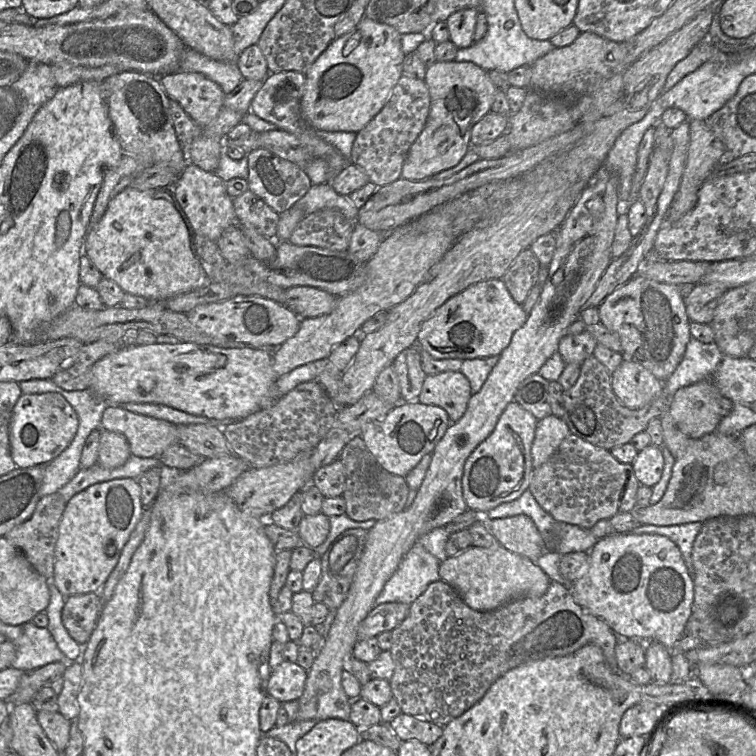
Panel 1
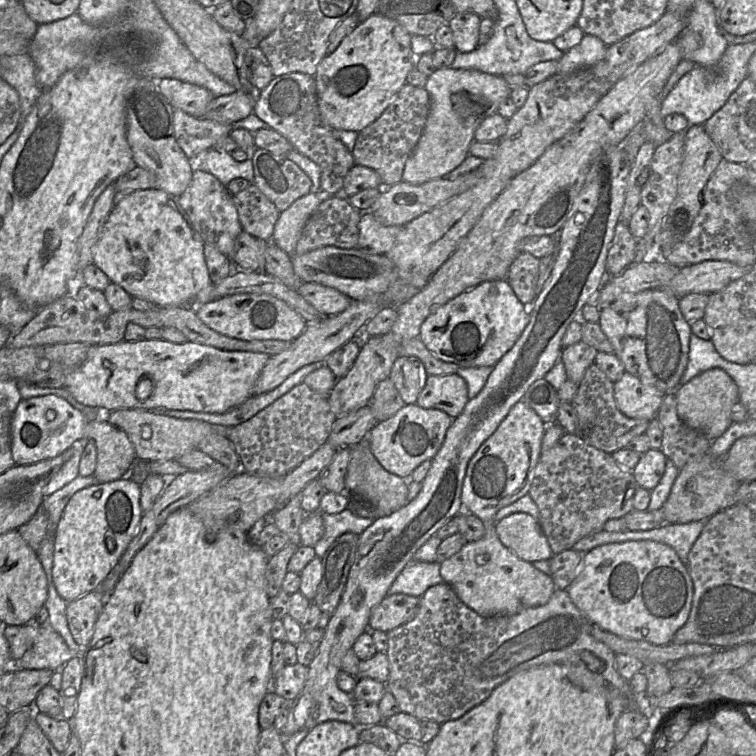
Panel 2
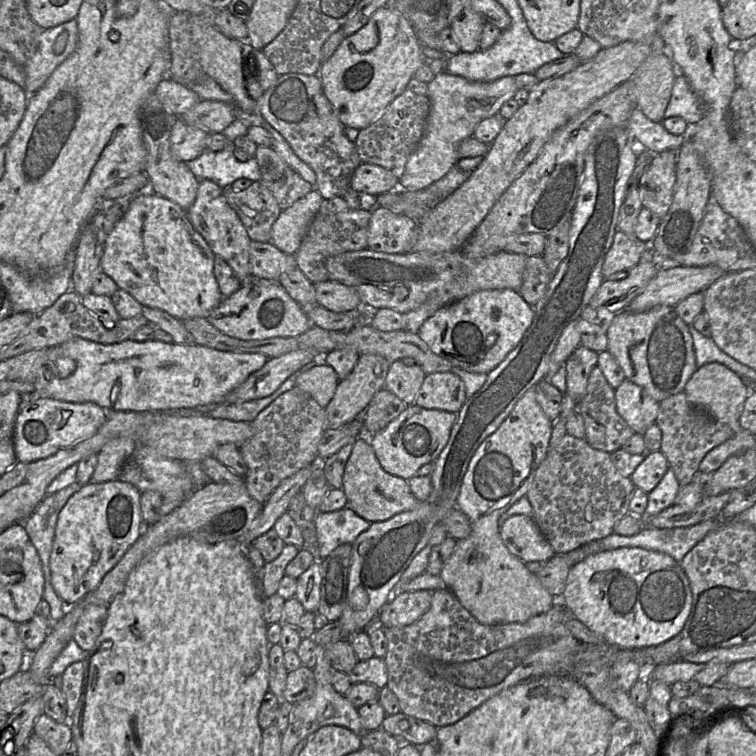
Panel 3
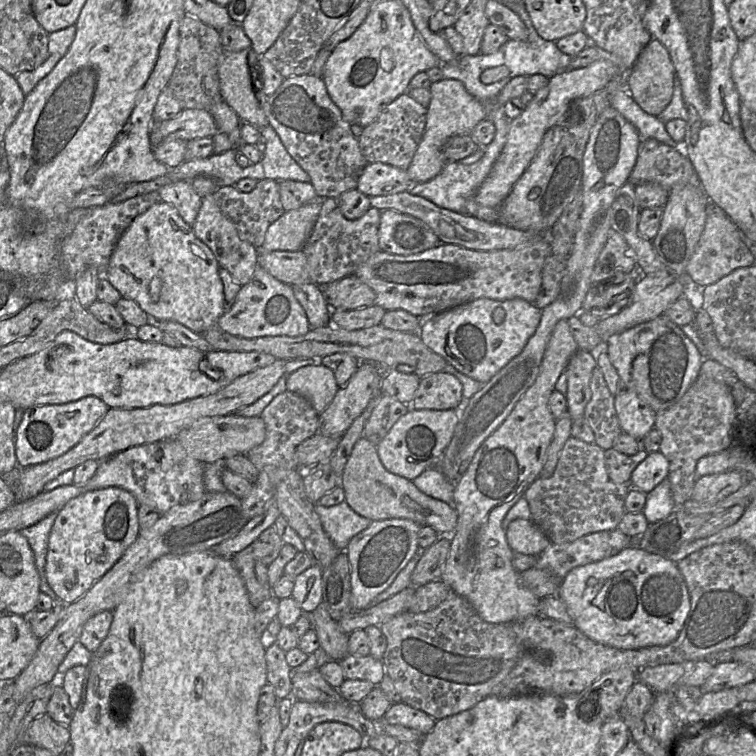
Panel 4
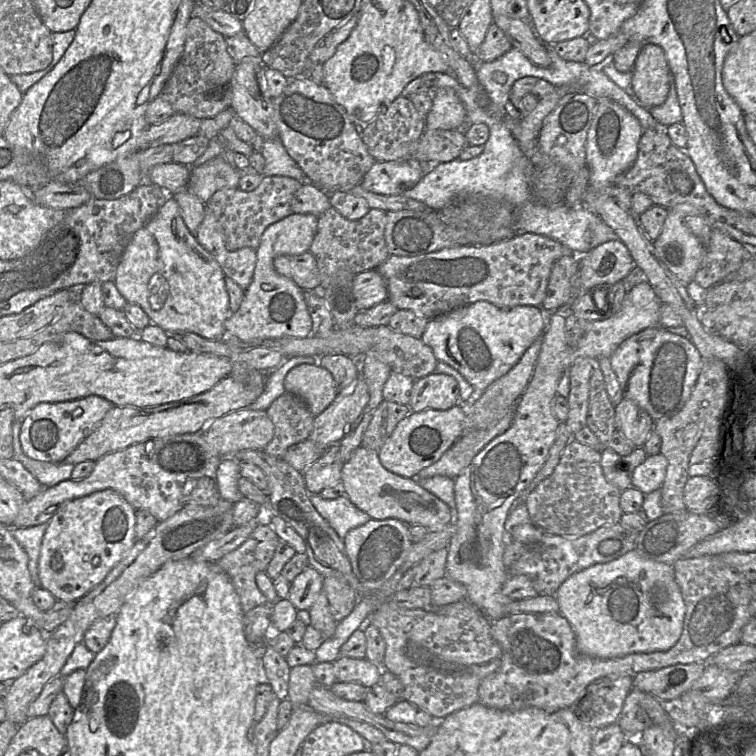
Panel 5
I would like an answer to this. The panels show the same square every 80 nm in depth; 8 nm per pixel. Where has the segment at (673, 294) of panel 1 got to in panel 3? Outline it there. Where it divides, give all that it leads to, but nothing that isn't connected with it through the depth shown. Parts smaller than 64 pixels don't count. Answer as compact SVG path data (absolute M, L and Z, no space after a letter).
M657 305L640 313L624 310L614 315L605 329L607 351L617 360L625 378L642 387L659 403L682 392L697 370L689 325L679 317L674 307Z

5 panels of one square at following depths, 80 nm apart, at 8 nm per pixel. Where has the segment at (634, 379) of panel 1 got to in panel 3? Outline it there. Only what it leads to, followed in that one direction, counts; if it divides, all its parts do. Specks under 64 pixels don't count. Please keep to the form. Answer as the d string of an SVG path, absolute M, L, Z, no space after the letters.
M625 379L615 389L615 401L617 412L635 433L643 435L655 423L659 402L632 381Z

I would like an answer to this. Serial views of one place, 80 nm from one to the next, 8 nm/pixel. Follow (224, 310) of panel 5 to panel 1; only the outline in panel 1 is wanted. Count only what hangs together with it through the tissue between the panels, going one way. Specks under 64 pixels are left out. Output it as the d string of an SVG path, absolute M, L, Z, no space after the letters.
M129 186L109 202L102 219L89 229L83 253L103 277L117 283L125 293L162 303L208 283L196 254L194 237L195 232L171 188L138 190Z

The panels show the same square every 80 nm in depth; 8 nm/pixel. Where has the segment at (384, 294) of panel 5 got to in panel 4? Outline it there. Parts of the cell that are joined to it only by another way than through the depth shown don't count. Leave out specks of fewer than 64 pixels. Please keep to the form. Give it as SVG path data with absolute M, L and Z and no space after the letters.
M354 275L334 281L322 288L332 310L357 310L374 305L376 295Z

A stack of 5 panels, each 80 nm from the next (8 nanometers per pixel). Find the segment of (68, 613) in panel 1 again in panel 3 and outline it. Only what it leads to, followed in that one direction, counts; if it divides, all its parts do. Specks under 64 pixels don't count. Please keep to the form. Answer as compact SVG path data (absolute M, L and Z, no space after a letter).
M86 605L76 623L72 640L74 640L82 650L90 652L101 634L106 617L106 605Z

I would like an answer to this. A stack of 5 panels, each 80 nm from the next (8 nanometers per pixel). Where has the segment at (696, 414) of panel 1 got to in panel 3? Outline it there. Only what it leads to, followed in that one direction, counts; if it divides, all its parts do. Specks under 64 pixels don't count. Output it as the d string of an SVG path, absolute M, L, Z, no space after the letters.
M711 362L698 368L686 383L683 392L695 408L727 424L735 433L742 430L739 418L750 390L736 373L723 364Z

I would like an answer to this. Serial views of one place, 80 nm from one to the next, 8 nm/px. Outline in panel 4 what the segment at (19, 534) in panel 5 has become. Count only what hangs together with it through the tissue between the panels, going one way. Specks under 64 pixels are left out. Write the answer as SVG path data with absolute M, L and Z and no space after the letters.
M59 511L53 512L36 524L23 528L20 533L25 536L33 550L35 565L40 578L45 578L46 556L48 552L49 535Z

